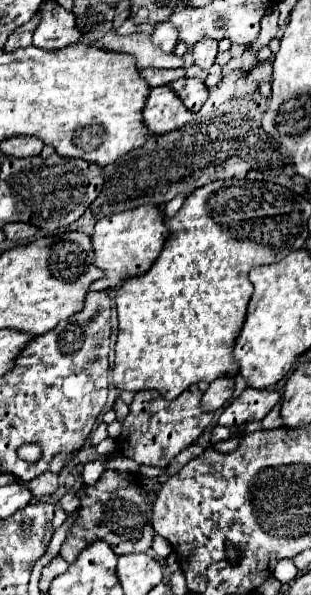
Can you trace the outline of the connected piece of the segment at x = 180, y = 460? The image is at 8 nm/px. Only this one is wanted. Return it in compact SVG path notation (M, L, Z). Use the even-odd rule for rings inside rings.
M190 445L190 447L182 449L170 461L166 471L152 479L146 479L140 473L104 471L96 485L82 485L76 493L80 497L80 513L78 513L78 519L76 519L74 527L70 529L66 541L62 543L62 549L60 549L62 559L72 563L84 547L88 547L90 543L94 543L98 539L106 541L114 549L116 555L148 551L152 545L152 537L154 537L154 529L150 523L150 509L152 509L152 503L154 503L160 487L166 483L168 477L176 475L190 459L202 455L202 451L204 451L204 447L200 447L200 445Z

